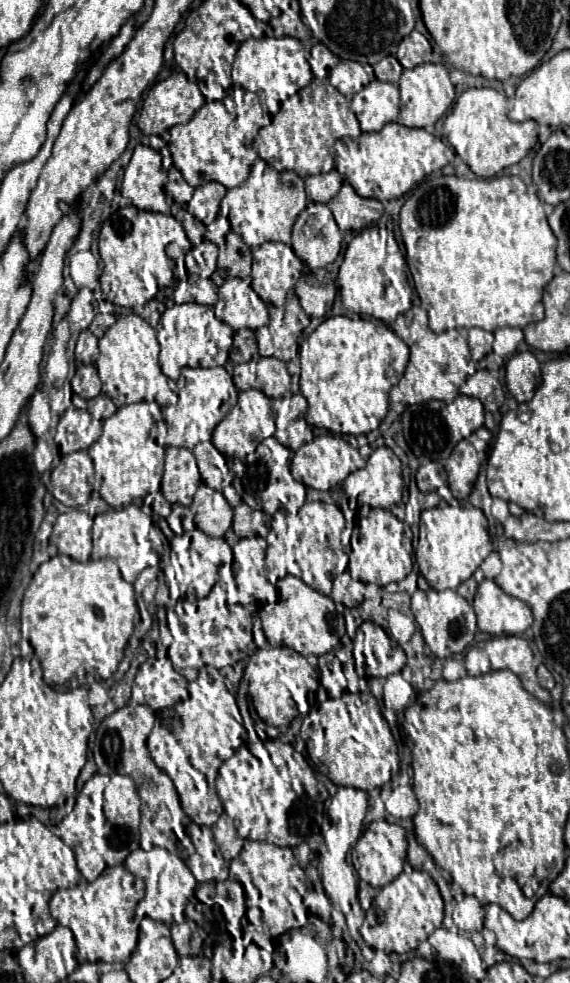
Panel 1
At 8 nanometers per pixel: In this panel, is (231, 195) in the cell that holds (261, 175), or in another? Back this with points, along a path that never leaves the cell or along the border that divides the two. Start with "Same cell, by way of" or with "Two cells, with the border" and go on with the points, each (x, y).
Same cell, by way of (249, 190)

